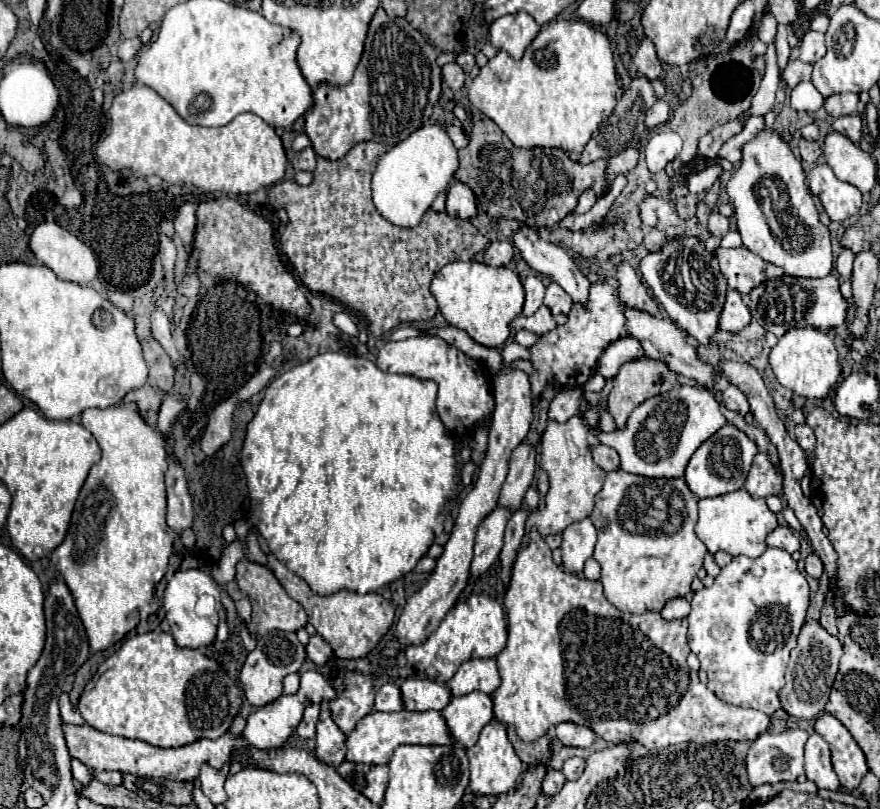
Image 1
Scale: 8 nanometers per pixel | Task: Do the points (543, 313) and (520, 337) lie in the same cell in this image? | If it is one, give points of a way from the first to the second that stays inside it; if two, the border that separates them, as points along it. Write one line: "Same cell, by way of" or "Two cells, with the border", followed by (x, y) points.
Two cells, with the border (515, 332), (525, 329), (534, 333), (538, 333), (538, 335), (541, 336)

